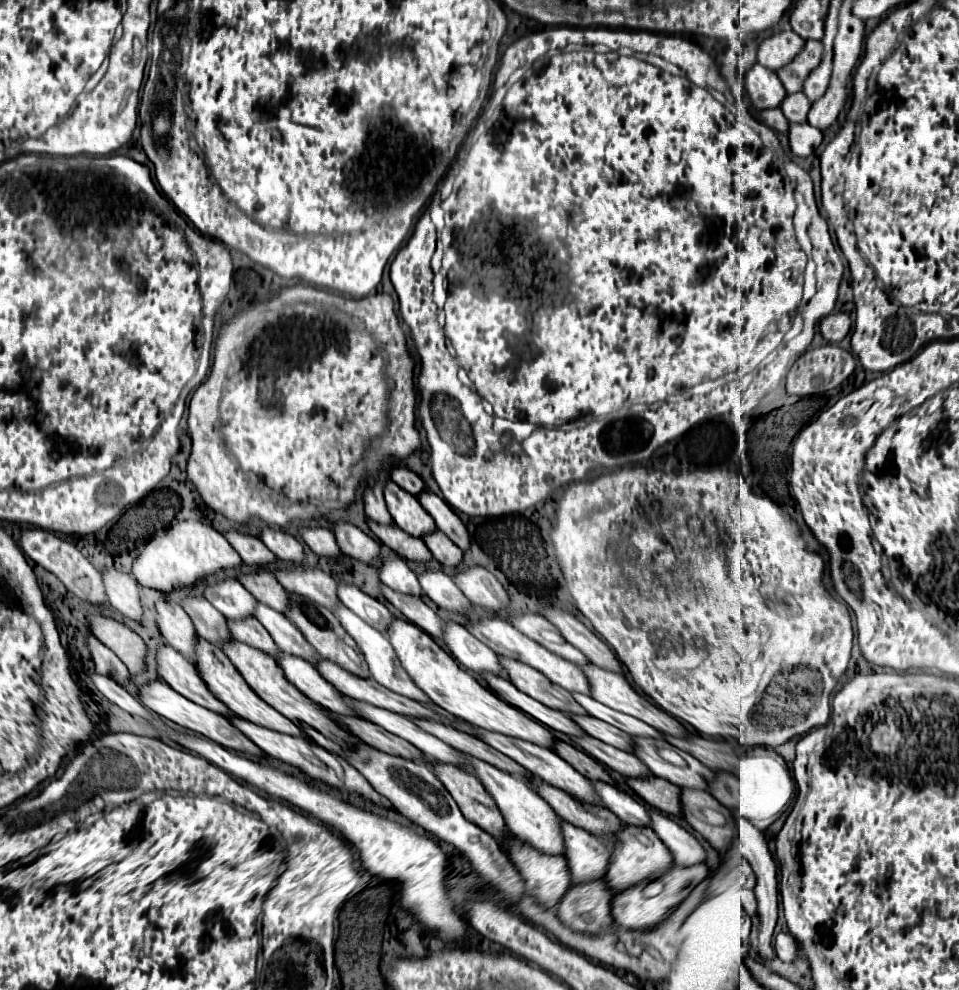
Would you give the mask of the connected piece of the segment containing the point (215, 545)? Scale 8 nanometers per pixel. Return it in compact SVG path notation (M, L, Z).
M184 520L172 526L168 532L158 532L150 542L146 542L142 554L134 562L132 574L140 586L170 594L180 588L192 588L196 582L204 580L206 576L214 576L220 570L240 566L242 558L220 532L196 520Z

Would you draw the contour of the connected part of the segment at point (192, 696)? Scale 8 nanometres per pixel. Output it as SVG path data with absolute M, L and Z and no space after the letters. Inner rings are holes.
M162 644L158 648L158 670L160 676L182 696L186 696L188 700L214 710L218 714L226 714L232 718L238 718L236 712L232 712L224 702L220 702L206 686L206 682L200 678L198 670L194 664L190 664L188 658L182 658L182 654L178 654L172 646Z

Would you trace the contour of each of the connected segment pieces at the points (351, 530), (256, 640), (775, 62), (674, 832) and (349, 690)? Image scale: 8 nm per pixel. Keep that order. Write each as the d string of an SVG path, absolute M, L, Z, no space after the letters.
M338 522L334 524L334 536L338 540L340 550L364 564L372 564L380 556L380 544L372 540L368 534L364 534L360 528L348 522Z
M248 618L244 622L228 622L228 626L238 642L250 644L250 646L266 652L268 656L278 658L280 648L276 646L276 642L270 638L270 634L264 630L264 626L256 618Z
M778 32L758 46L758 64L776 72L790 64L802 52L804 44L796 32Z
M650 810L650 816L652 816L652 830L674 854L674 866L688 868L706 860L706 850L702 848L702 844L678 822L674 822L672 818L664 816L658 810Z
M324 658L316 664L316 668L318 668L318 672L328 680L328 682L332 682L338 690L342 690L344 694L348 694L350 698L356 698L356 700L362 700L362 702L368 702L368 704L372 704L372 706L378 706L378 708L386 708L386 710L390 710L390 712L396 712L396 714L402 714L402 716L408 716L408 718L428 718L428 720L434 720L434 722L440 722L440 724L446 724L446 726L452 726L452 728L456 728L456 730L462 730L462 732L466 732L466 734L470 734L470 736L476 736L478 732L476 732L476 726L472 726L470 722L466 722L466 720L458 720L458 722L450 722L446 716L440 716L438 712L434 712L434 710L430 710L430 708L426 708L426 706L422 706L422 704L418 704L416 700L410 700L410 698L406 698L406 696L400 696L400 694L394 694L392 690L386 690L382 684L378 684L378 682L374 682L372 678L370 680L364 680L364 678L354 678L354 674L350 674L350 672L346 672L346 670L342 670L338 664L334 664L334 662L326 662Z

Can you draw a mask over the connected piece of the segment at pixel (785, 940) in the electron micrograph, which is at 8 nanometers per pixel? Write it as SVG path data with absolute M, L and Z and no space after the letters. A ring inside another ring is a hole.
M780 932L780 934L776 936L774 948L776 948L776 954L778 954L778 958L780 958L782 962L794 962L796 956L798 956L798 942L792 938L792 934Z

